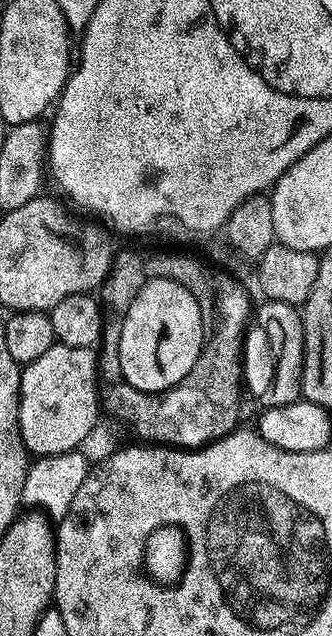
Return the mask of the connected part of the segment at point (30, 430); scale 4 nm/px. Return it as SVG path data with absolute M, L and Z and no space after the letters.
M59 342L42 358L23 365L20 373L20 433L33 457L75 452L89 425L101 415L98 395L98 356L91 348L75 348Z

